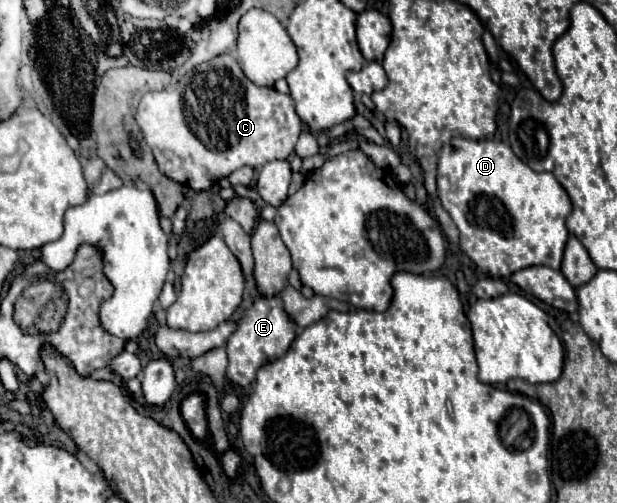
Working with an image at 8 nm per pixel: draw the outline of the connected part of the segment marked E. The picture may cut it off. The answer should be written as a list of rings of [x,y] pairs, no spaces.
[[[280,296],[274,298],[258,298],[252,302],[252,306],[244,312],[240,318],[240,324],[236,332],[226,342],[226,354],[228,354],[228,368],[226,376],[236,386],[250,386],[256,380],[256,372],[260,366],[264,366],[270,360],[276,360],[286,354],[288,346],[294,340],[294,326],[290,316],[286,314]]]

